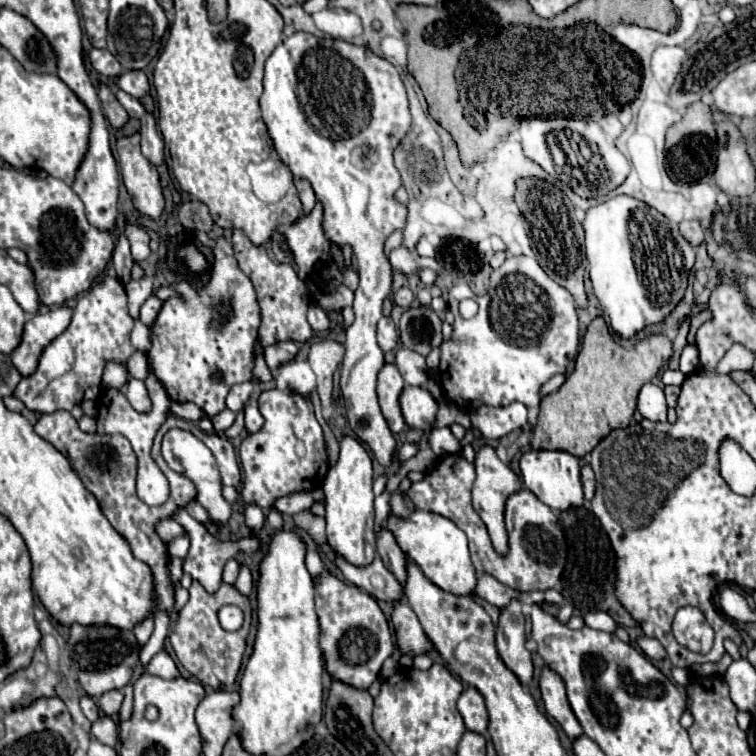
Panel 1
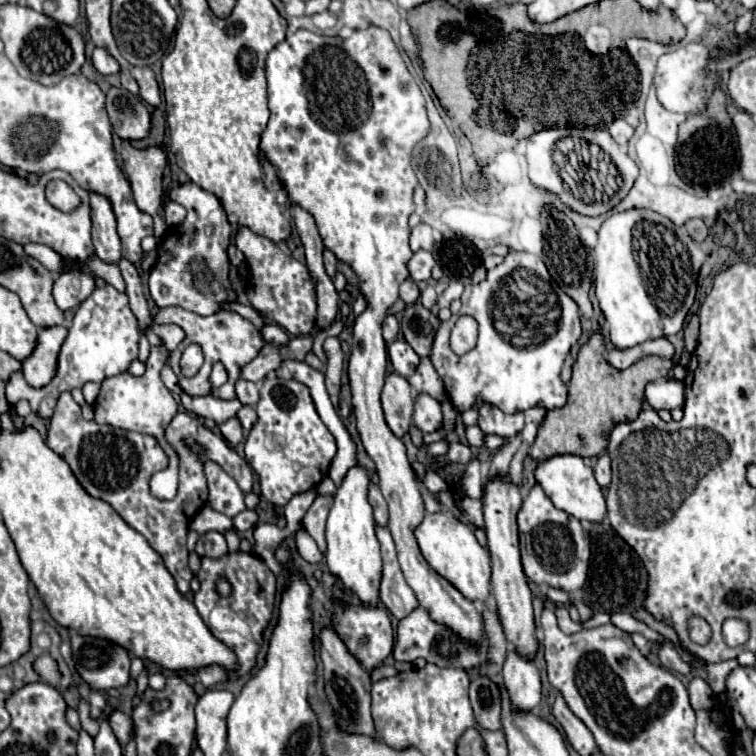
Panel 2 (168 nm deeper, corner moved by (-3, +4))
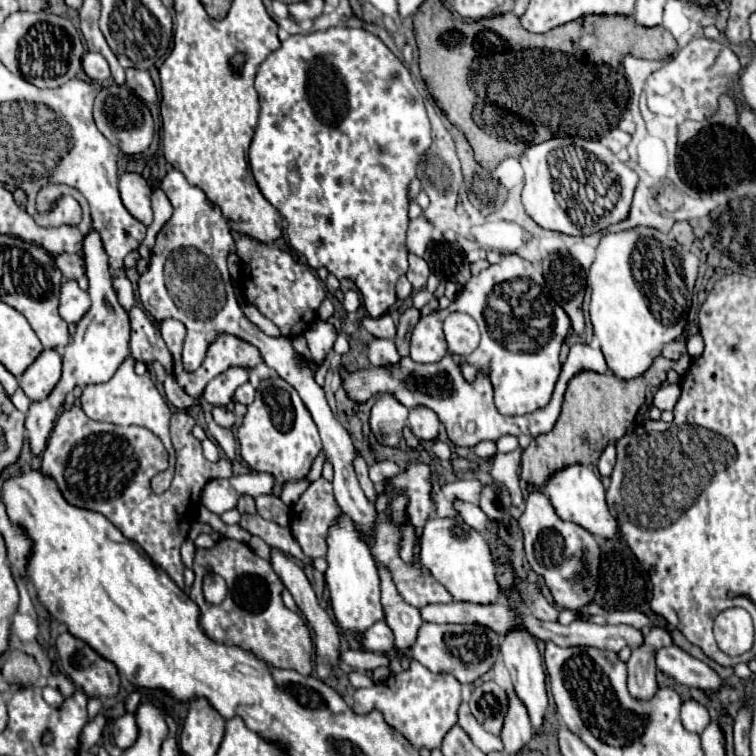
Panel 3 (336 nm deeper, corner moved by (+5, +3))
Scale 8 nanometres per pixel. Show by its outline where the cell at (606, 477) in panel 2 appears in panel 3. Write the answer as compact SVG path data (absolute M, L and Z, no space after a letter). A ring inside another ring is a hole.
M609 443L607 449L603 451L603 455L599 457L597 469L603 477L609 477L613 473L613 467L615 467L615 443Z

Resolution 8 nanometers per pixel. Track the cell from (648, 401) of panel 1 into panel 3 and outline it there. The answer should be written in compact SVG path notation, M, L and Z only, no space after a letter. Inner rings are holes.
M663 383L653 397L653 405L661 411L665 411L665 409L673 411L675 403L679 401L679 395L681 395L681 387L677 383Z

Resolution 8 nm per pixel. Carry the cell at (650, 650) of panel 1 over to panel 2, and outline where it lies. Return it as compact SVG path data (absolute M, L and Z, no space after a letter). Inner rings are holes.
M663 644L657 654L659 654L659 662L661 662L665 668L675 670L675 672L681 672L681 674L689 674L691 666L685 664L685 662L679 658L679 654L677 654L671 646L665 646L665 644Z

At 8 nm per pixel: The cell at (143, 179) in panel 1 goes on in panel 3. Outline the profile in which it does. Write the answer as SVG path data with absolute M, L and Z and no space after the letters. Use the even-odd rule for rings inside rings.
M123 173L119 177L119 191L127 211L145 227L149 227L153 223L153 211L151 211L151 187L147 185L147 181L137 173Z

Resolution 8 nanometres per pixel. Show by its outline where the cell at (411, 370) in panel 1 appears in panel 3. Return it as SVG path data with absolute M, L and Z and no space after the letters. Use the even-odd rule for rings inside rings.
M373 339L371 343L367 343L367 357L375 367L399 361L399 353L391 339Z

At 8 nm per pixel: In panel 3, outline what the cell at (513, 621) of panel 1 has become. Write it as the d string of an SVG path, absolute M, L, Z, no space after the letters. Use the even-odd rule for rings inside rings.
M509 689L509 711L505 715L505 727L501 731L501 741L505 745L505 755L519 755L533 737L533 727L529 715L525 715L523 703L517 699L515 691Z

